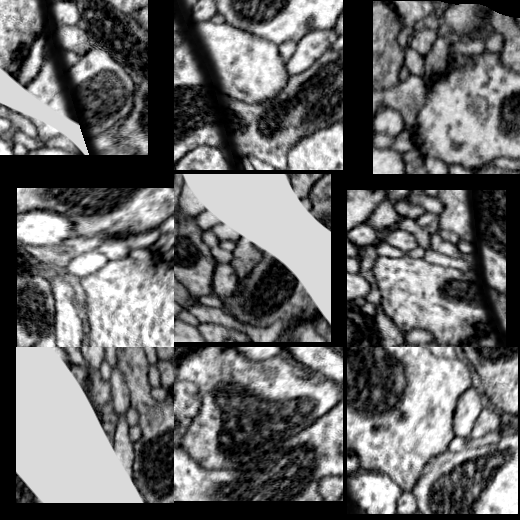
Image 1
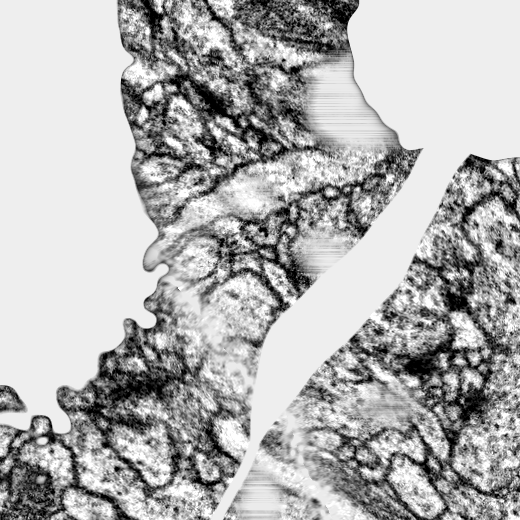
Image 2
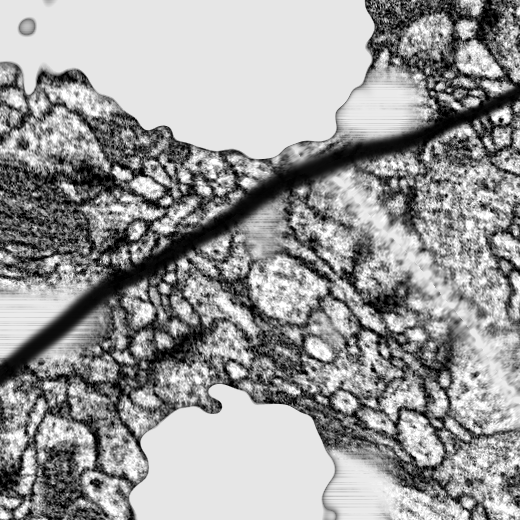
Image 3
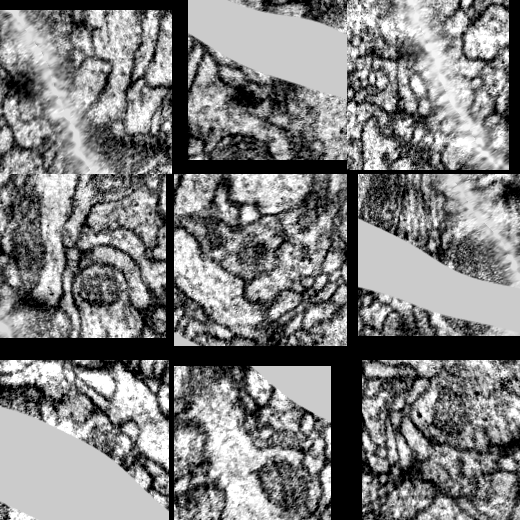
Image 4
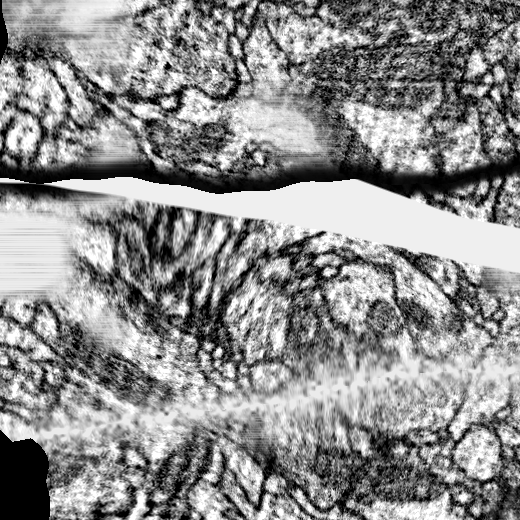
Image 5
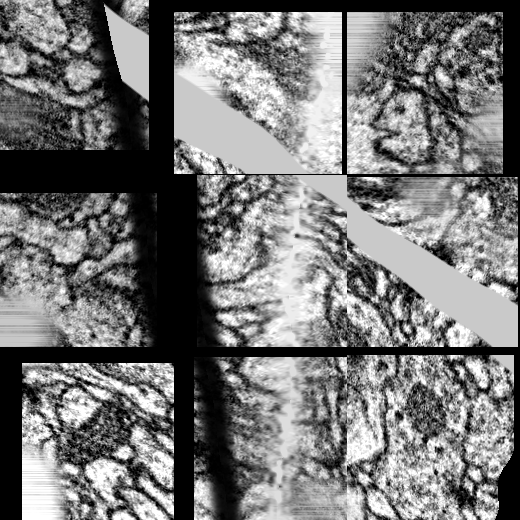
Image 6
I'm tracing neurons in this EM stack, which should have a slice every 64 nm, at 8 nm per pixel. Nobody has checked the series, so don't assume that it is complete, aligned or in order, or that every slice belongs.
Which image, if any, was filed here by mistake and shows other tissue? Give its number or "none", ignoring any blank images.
1

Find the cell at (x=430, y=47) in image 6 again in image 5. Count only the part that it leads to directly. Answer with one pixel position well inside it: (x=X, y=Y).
(x=475, y=67)

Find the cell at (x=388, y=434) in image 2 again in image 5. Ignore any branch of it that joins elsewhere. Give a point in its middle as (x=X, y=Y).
(x=427, y=310)

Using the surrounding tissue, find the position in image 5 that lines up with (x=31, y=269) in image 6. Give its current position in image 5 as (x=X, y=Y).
(x=76, y=276)

